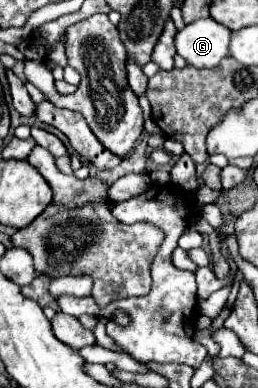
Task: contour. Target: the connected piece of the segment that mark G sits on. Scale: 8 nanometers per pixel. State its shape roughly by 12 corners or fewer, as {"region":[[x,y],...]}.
{"region":[[211,17],[185,25],[175,49],[187,65],[213,69],[231,31]]}

